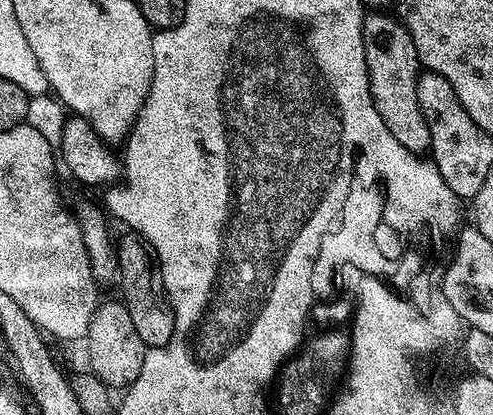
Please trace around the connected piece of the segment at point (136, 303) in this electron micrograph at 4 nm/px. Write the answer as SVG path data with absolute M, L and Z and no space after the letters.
M132 230L124 234L126 236L115 244L115 268L119 278L121 274L121 292L125 295L121 295L123 303L130 311L132 324L146 349L166 348L175 334L175 314L163 286L161 265L153 255L153 247L142 236Z

